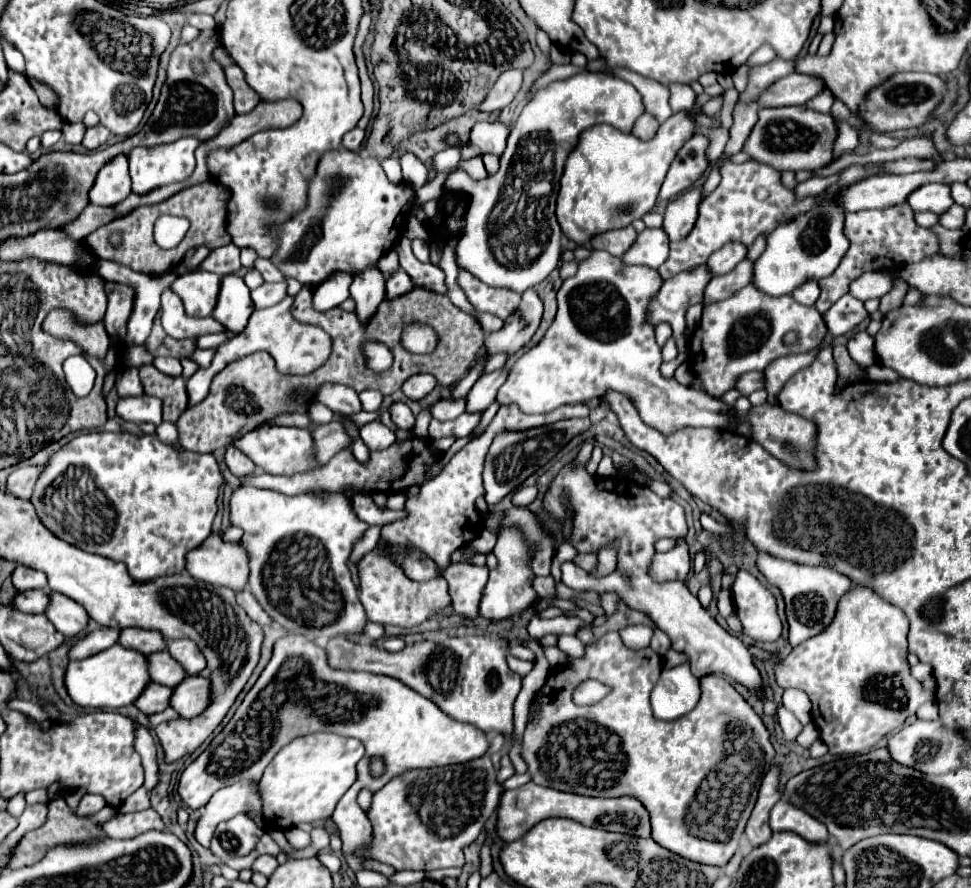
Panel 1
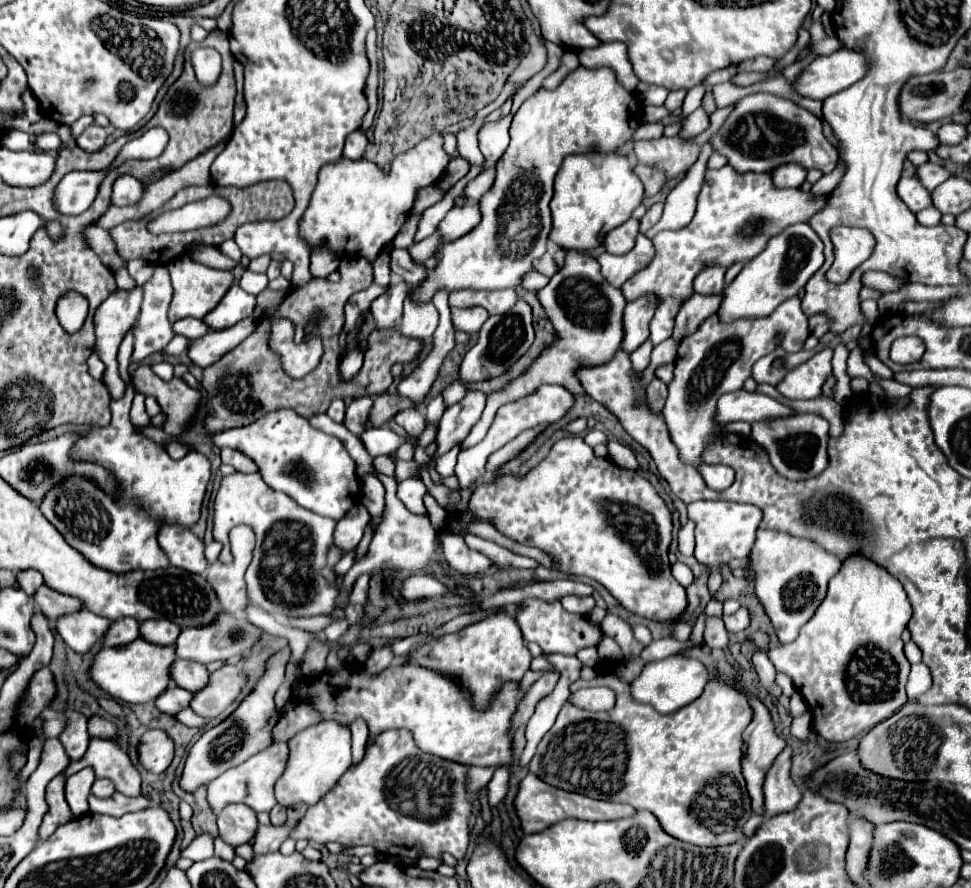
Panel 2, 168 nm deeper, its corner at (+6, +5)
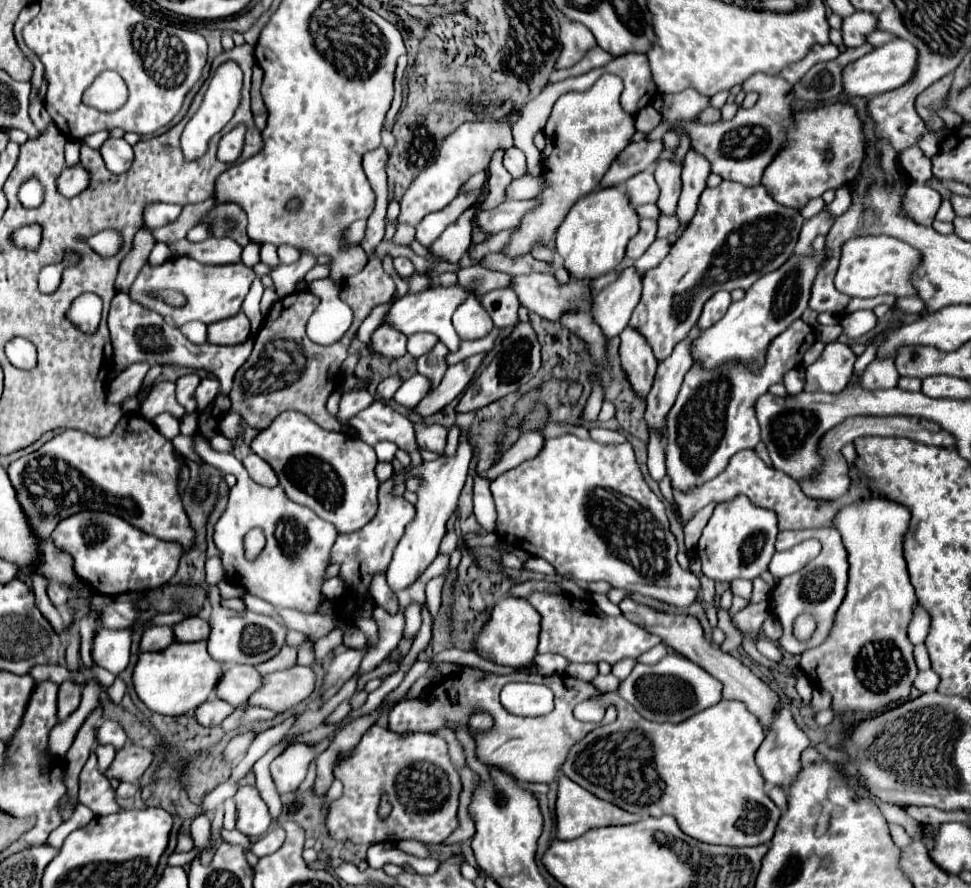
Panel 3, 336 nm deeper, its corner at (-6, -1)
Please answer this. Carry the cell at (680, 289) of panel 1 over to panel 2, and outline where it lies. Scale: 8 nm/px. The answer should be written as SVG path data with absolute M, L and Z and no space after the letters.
M641 296L625 308L625 352L633 352L649 338L649 324L655 316L659 300L655 296Z

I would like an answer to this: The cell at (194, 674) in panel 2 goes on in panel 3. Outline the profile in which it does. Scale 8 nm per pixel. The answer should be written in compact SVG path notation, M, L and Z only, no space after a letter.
M251 664L227 666L225 678L221 678L221 686L215 692L219 698L223 698L229 704L233 704L235 708L239 708L239 706L249 704L251 694L261 688L261 682L263 682L263 676Z

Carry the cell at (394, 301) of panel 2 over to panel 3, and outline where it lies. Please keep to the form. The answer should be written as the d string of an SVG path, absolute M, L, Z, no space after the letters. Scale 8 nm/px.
M379 326L371 336L369 352L383 358L401 358L407 354L407 336L389 330L389 326Z

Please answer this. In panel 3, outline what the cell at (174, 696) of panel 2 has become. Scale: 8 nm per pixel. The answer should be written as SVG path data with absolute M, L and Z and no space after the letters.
M215 698L215 700L209 700L205 702L201 708L197 708L197 722L201 722L203 726L219 726L229 714L233 714L235 708L221 700L221 698Z

